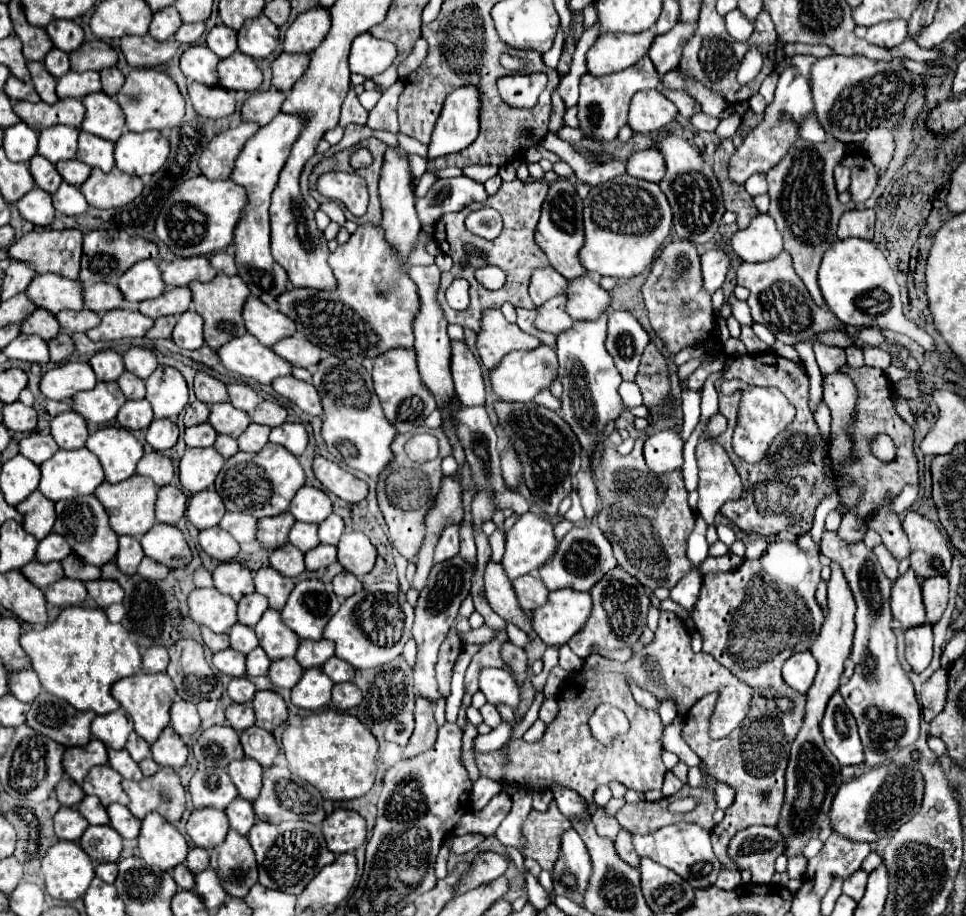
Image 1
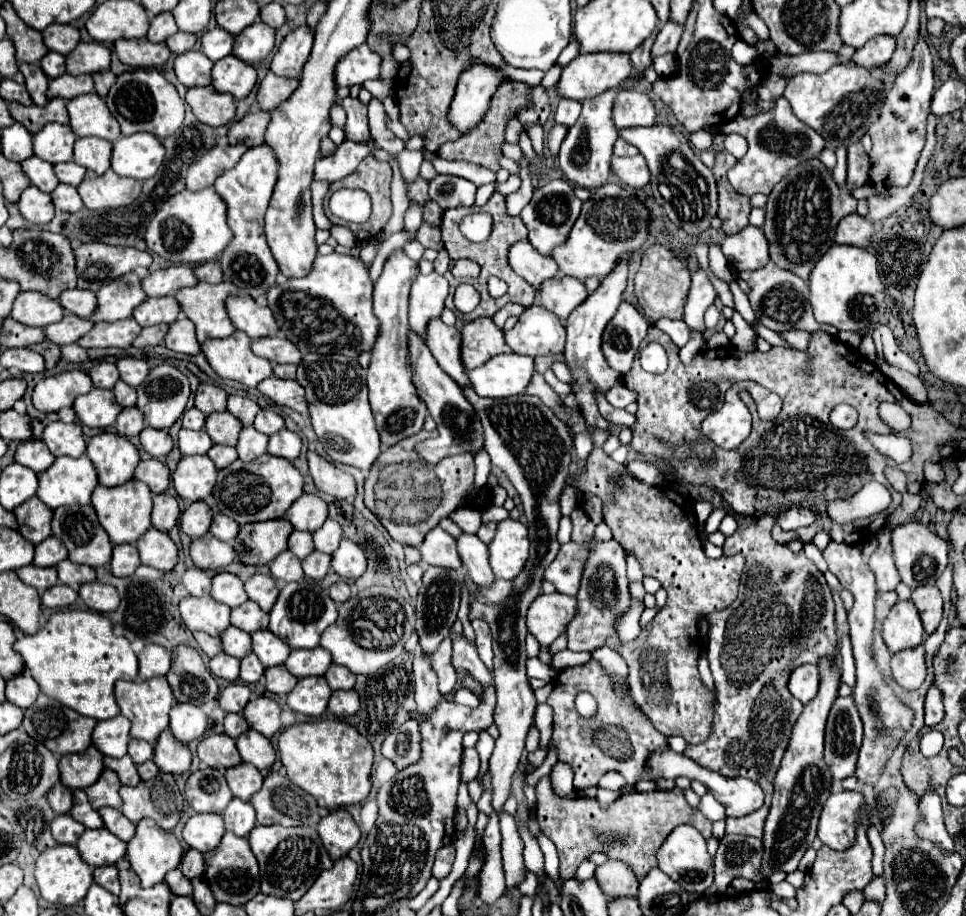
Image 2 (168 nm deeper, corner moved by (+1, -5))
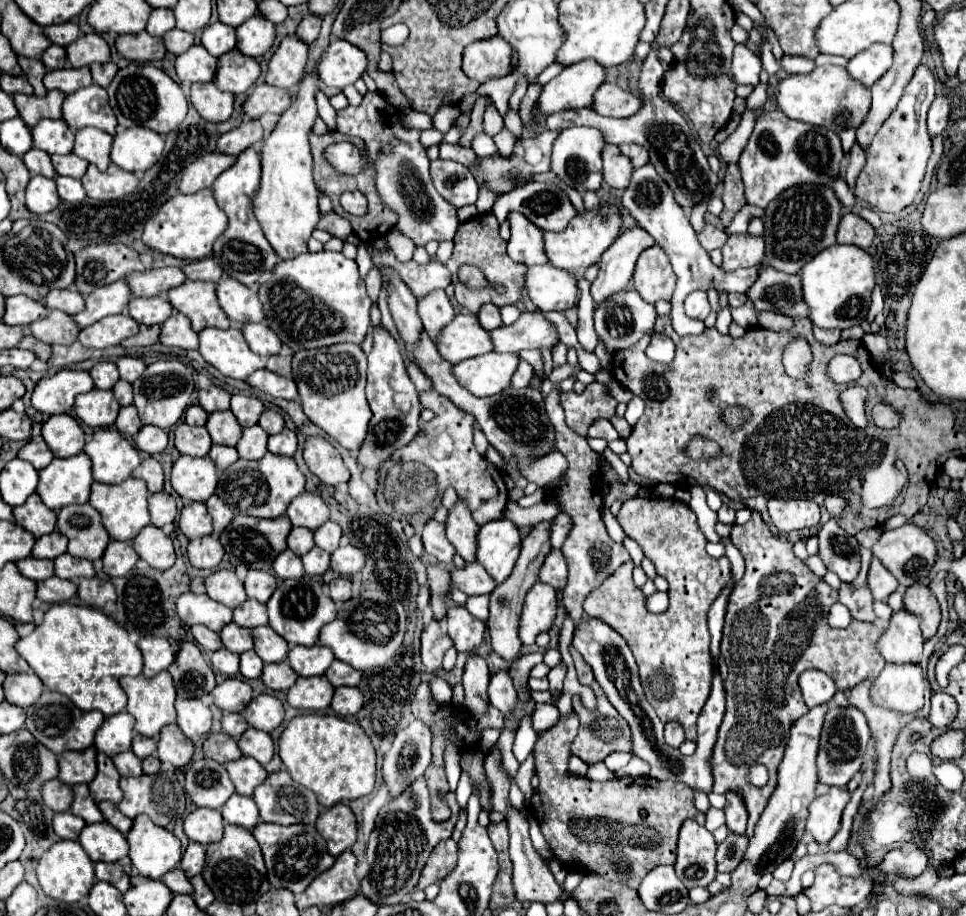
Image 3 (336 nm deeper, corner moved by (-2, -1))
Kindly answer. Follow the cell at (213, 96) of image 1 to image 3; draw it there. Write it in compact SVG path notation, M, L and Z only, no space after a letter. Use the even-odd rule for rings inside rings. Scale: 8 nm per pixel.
M213 82L193 84L191 102L201 118L209 122L225 122L233 112L233 94L221 92Z

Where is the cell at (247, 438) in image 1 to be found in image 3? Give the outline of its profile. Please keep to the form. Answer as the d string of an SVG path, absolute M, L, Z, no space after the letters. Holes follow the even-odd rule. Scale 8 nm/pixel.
M253 426L253 428L243 428L243 436L237 444L237 452L241 458L245 460L259 460L265 456L267 452L267 434L265 430L261 430L261 426Z

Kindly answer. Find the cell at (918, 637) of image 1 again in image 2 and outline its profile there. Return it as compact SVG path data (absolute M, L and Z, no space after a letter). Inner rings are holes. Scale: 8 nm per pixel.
M916 646L914 650L900 650L892 656L892 674L894 680L908 688L920 688L920 684L926 678L926 658L924 658L924 646Z

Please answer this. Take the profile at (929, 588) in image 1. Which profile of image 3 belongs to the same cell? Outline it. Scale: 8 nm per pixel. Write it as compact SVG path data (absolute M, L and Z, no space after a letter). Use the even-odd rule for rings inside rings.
M917 582L905 590L903 610L911 612L919 618L925 640L929 640L929 638L933 638L933 634L937 634L937 626L941 622L941 610L939 610L937 598L925 584Z

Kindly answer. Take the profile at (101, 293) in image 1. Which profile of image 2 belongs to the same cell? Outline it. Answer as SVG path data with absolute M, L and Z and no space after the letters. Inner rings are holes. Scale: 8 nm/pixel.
M64 290L58 298L58 302L62 304L62 308L70 314L76 314L80 318L90 318L94 314L96 306L96 294L90 290Z

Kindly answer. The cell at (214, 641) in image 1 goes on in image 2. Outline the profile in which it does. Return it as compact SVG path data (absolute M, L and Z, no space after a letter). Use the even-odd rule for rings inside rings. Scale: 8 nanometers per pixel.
M194 632L194 638L198 640L198 644L204 650L204 654L208 654L210 658L222 652L222 640L220 638L214 638L214 636L206 634L206 632Z

